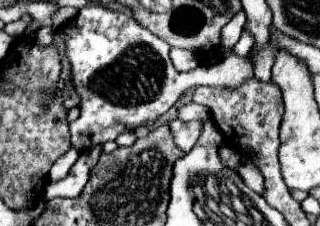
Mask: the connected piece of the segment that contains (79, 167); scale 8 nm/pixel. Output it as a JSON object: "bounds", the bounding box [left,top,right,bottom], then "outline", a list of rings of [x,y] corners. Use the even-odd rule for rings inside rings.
{"bounds":[45,146,101,200],"outline":[[[93,146],[87,152],[83,152],[79,156],[79,160],[73,164],[73,168],[69,170],[67,178],[63,178],[61,182],[55,182],[55,184],[47,184],[45,198],[47,200],[53,200],[55,196],[75,198],[85,188],[89,172],[95,168],[99,156],[101,156],[101,146]]]}

